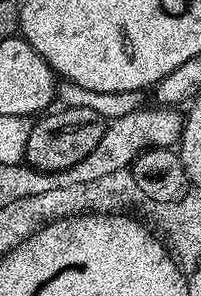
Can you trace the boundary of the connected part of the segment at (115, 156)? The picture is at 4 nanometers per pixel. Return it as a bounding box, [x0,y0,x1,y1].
[64,108,183,186]

